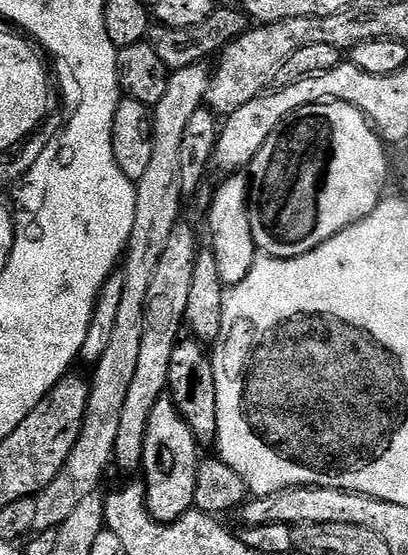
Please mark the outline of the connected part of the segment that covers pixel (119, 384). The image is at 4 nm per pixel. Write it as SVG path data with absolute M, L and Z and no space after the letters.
M207 65L191 66L171 71L166 84L166 96L154 108L152 115L152 151L150 164L145 174L136 183L134 204L134 232L130 232L128 248L122 259L122 300L115 317L114 329L102 360L94 363L93 374L88 383L88 403L82 420L82 428L72 451L62 464L58 476L46 484L46 488L35 497L34 531L54 530L61 526L82 504L82 500L97 493L104 469L114 462L114 444L118 440L118 423L122 421L122 407L126 404L126 388L130 388L134 367L138 365L138 347L142 340L142 316L146 302L146 291L154 276L154 267L162 248L166 248L166 236L170 236L180 216L180 181L178 180L178 147L190 116L205 105L210 70Z

